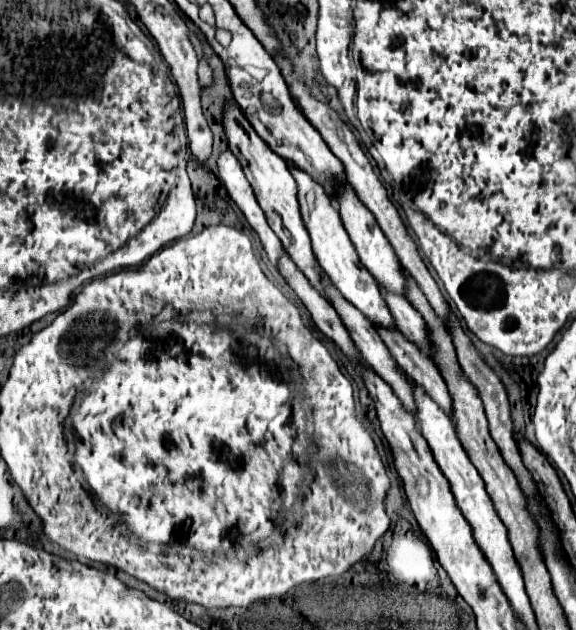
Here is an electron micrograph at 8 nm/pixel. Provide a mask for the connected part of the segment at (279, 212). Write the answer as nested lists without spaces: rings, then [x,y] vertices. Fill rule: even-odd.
[[[226,105],[224,111],[224,131],[228,137],[228,147],[230,151],[236,153],[236,157],[242,161],[244,167],[244,175],[250,181],[258,203],[262,207],[262,211],[266,213],[268,225],[272,227],[272,231],[278,235],[278,239],[282,241],[284,251],[290,255],[290,259],[298,265],[298,269],[304,273],[304,277],[310,281],[310,285],[326,299],[330,301],[330,297],[326,295],[326,287],[324,287],[324,279],[318,273],[318,267],[314,263],[314,251],[312,251],[312,243],[310,243],[310,235],[306,231],[306,225],[302,221],[302,213],[300,213],[300,203],[298,203],[298,187],[296,181],[286,165],[286,161],[282,161],[282,157],[278,157],[276,153],[270,153],[270,149],[266,149],[266,143],[258,137],[258,133],[254,133],[254,129],[250,129],[250,123],[242,117],[242,111],[236,105]]]

